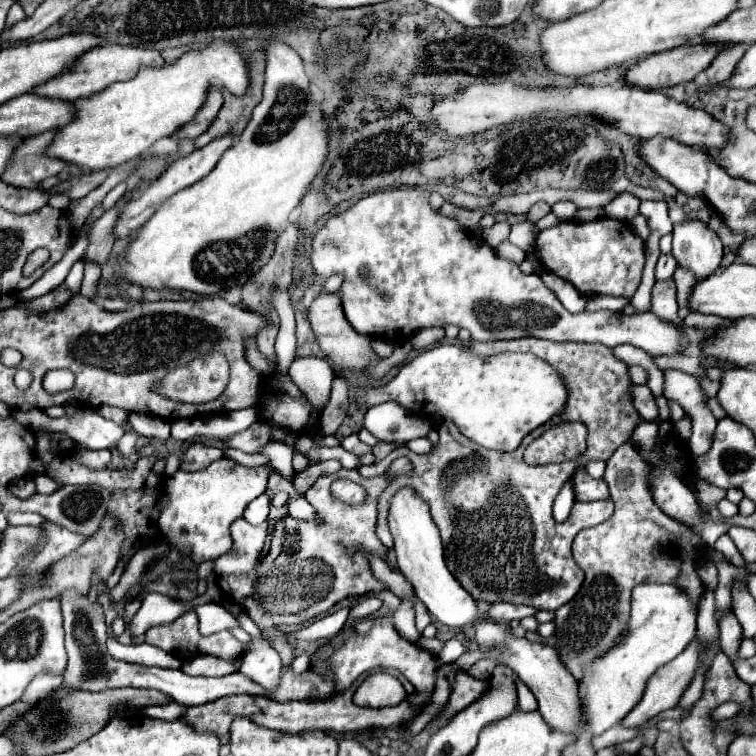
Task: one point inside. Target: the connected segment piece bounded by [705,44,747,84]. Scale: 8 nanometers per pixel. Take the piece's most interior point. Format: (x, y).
(721, 68)

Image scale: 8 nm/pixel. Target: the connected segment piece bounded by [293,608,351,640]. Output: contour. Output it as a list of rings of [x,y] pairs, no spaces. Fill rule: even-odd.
[[[341,608],[341,610],[333,612],[333,614],[323,616],[323,618],[319,618],[319,620],[315,620],[313,624],[309,624],[309,626],[297,630],[297,632],[293,634],[293,638],[301,638],[301,640],[331,640],[331,638],[335,638],[335,636],[341,632],[341,628],[345,626],[347,616],[349,616],[349,610],[351,610],[351,608]]]

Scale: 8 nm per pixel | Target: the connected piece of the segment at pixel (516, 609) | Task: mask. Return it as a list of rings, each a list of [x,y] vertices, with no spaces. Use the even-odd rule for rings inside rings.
[[[499,602],[493,604],[487,612],[489,618],[495,622],[511,622],[511,620],[523,620],[527,616],[535,616],[537,610],[533,606],[523,606],[523,604],[511,604],[511,602]]]

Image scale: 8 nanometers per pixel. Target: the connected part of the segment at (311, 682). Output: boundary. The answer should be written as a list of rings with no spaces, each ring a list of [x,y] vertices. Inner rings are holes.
[[[283,668],[281,686],[271,694],[271,698],[279,702],[311,700],[311,698],[323,700],[331,696],[333,696],[333,684],[329,680],[323,680],[319,674],[311,670],[303,674],[293,674],[289,668]]]

